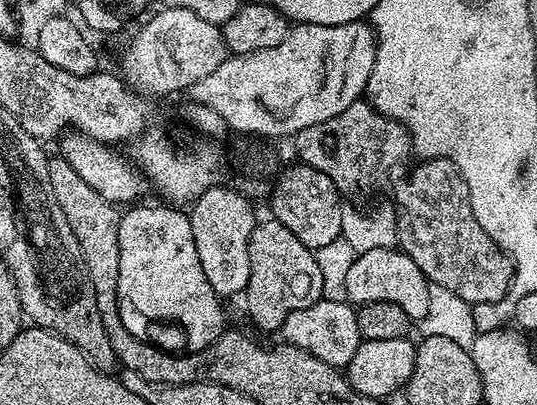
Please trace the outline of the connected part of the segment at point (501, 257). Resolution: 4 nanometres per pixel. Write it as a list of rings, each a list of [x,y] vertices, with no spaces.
[[[431,157],[419,162],[394,189],[392,212],[398,219],[398,245],[402,252],[410,256],[420,271],[424,271],[431,284],[446,287],[474,307],[498,301],[502,296],[505,298],[510,291],[510,280],[514,277],[514,265],[510,262],[510,256],[490,238],[488,231],[476,223],[460,171],[449,157]]]

